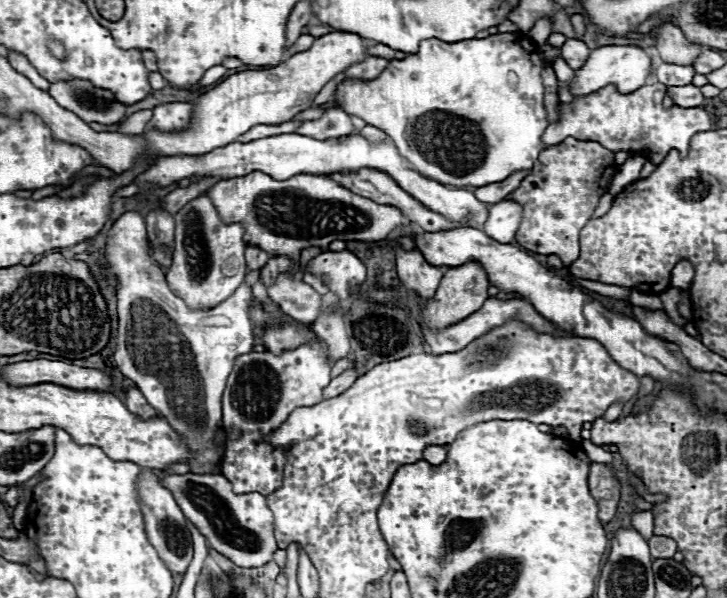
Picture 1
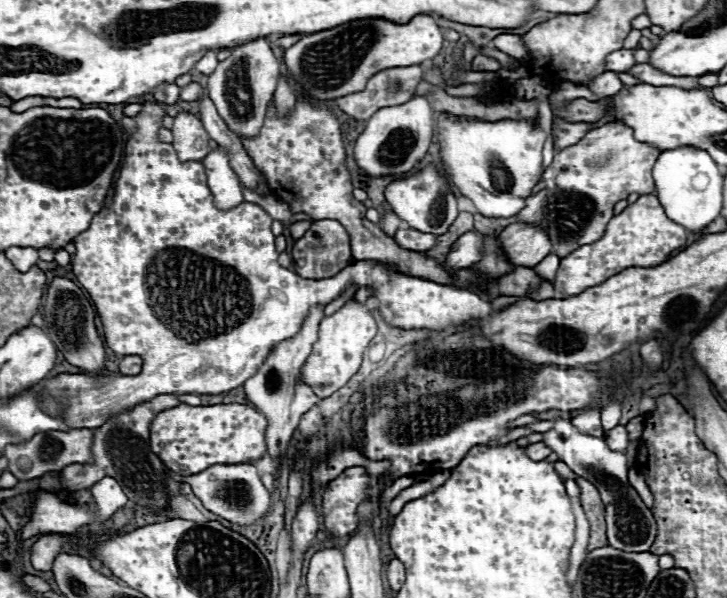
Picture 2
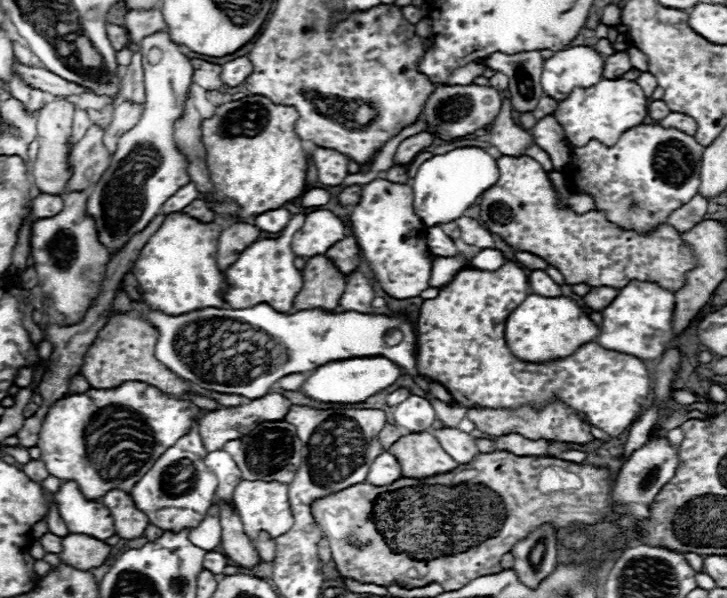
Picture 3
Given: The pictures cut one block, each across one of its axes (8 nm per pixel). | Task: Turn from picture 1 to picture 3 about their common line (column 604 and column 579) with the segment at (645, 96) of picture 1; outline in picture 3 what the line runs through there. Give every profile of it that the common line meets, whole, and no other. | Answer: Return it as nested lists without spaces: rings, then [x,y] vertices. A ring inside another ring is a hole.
[[[604,78],[598,84],[592,84],[588,88],[574,88],[572,94],[564,102],[558,102],[558,108],[554,114],[554,118],[560,122],[560,126],[564,126],[566,140],[572,146],[586,146],[590,140],[598,140],[606,146],[614,146],[616,140],[620,138],[620,134],[624,134],[624,130],[630,130],[632,126],[642,124],[646,116],[648,116],[648,98],[644,96],[642,88],[636,82],[630,82],[624,78],[618,78],[618,80]]]

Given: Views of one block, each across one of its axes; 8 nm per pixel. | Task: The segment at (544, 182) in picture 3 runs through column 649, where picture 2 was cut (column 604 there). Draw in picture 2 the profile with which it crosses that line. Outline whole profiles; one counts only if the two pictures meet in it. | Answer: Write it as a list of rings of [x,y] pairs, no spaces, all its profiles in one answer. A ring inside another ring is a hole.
[[[654,194],[640,196],[634,204],[628,204],[620,214],[612,216],[604,236],[598,242],[580,246],[560,260],[554,282],[556,290],[568,296],[576,296],[586,288],[606,282],[610,276],[622,272],[624,268],[652,268],[664,264],[672,256],[672,224],[674,222],[666,218]]]

